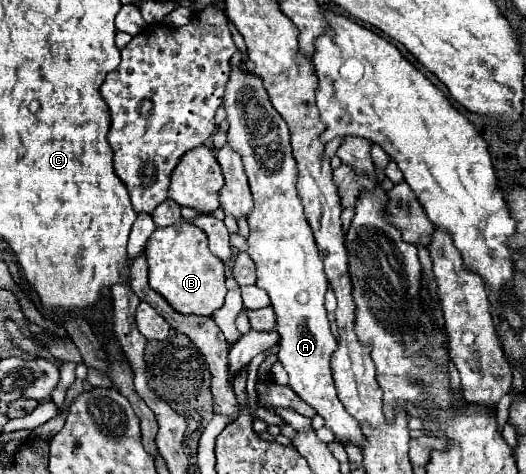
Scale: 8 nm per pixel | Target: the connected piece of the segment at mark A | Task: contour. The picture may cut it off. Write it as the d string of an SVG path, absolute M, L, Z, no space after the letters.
M241 65L231 67L223 107L229 121L227 143L237 153L243 153L245 173L255 199L255 207L247 217L251 227L247 253L257 267L257 287L269 293L271 305L277 313L277 331L281 335L277 357L289 375L289 387L325 419L325 427L333 431L335 441L341 445L353 443L363 447L365 437L359 423L343 407L331 371L331 355L335 353L337 339L329 329L323 305L327 277L317 255L311 225L305 219L295 191L297 165L291 155L287 123L271 105L263 79Z

